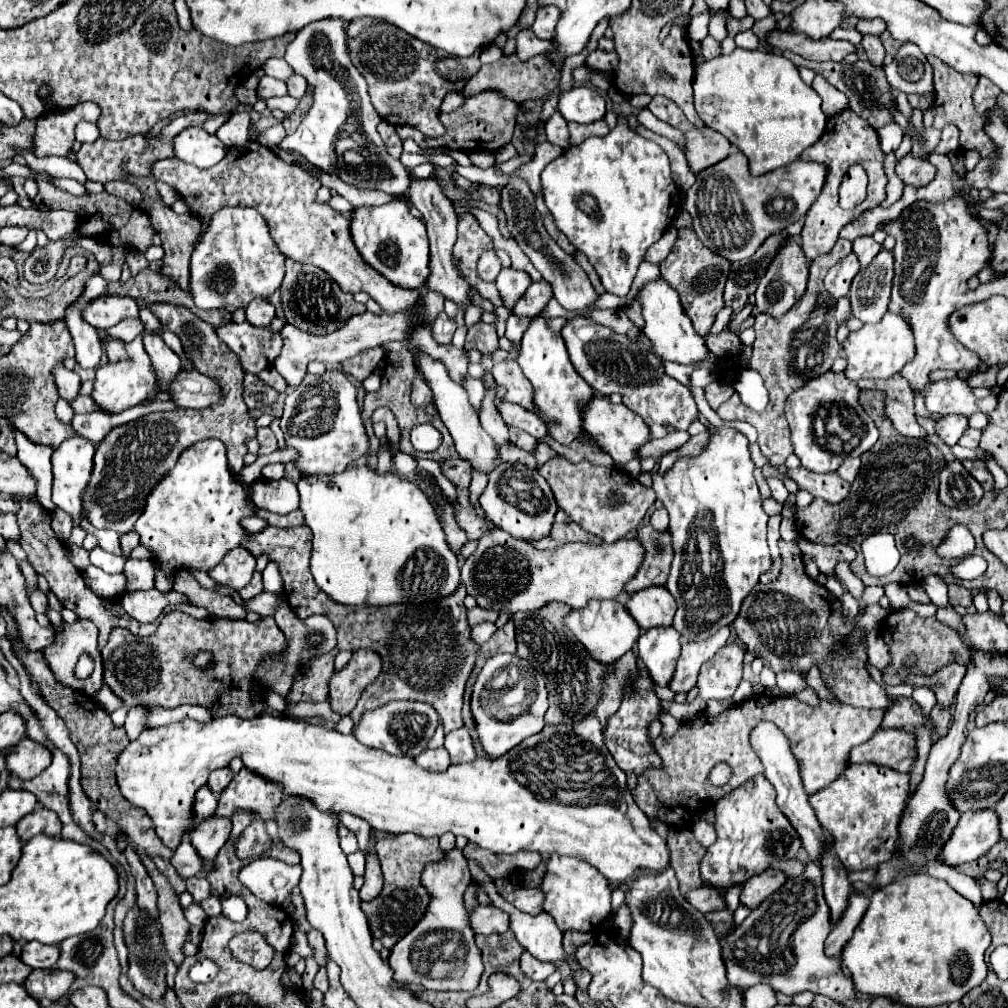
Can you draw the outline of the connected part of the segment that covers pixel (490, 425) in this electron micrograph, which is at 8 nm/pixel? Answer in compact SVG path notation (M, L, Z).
M488 388L486 394L484 394L484 400L482 400L482 406L478 410L480 414L480 422L482 422L482 428L494 438L496 442L496 448L500 448L502 444L508 442L508 426L504 424L504 420L498 416L496 412L496 406L494 406L494 396L496 396L496 388Z

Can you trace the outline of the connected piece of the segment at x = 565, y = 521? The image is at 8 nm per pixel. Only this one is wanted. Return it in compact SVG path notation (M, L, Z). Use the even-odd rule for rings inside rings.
M558 510L556 514L556 520L554 520L554 526L552 526L552 532L548 538L542 538L538 542L534 542L536 548L540 550L546 550L546 548L558 548L566 542L602 542L598 536L586 532L582 526L578 526L576 522L572 522L566 512Z

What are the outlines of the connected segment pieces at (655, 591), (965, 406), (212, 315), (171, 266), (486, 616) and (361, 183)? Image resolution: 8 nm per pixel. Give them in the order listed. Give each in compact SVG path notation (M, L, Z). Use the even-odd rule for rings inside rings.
M654 586L634 592L628 598L626 608L632 614L632 618L638 622L640 630L646 632L658 626L672 626L676 602L664 586Z
M958 376L950 380L930 382L916 394L924 396L928 412L938 412L942 416L946 414L964 414L964 416L972 416L976 413L990 414L997 406L997 397L976 398L968 382Z
M198 308L198 316L206 322L210 322L212 326L218 326L218 324L232 320L232 314L228 310L202 310L202 308Z
M154 204L150 210L150 220L154 230L162 234L162 248L166 252L162 274L178 280L182 288L190 284L190 256L198 246L202 232L202 222L190 214L176 214L164 204Z
M476 606L468 611L468 622L471 628L483 621L496 622L496 620L498 620L498 612L490 608Z
M342 18L316 20L306 24L296 32L296 38L288 44L284 60L294 68L296 74L304 76L308 84L316 88L314 104L304 116L298 130L286 136L278 146L281 149L300 152L310 164L318 166L328 174L336 174L348 184L358 188L376 188L388 194L404 194L408 188L408 174L400 160L386 154L382 138L376 132L376 126L382 118L370 104L366 92L366 82L360 72L350 62L350 48L346 36L346 22ZM349 117L355 118L349 118ZM346 150L360 150L364 156L364 170L348 168L342 154Z

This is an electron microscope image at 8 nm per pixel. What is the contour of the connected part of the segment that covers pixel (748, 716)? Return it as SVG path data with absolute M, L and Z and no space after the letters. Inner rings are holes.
M754 694L750 700L724 710L718 718L698 716L696 720L682 722L670 742L658 736L654 742L658 744L658 754L664 766L660 770L648 770L638 778L634 800L650 818L660 818L668 824L684 824L690 812L698 812L702 808L706 798L716 802L720 796L764 772L754 748L748 742L750 730L762 720L774 722L788 736L792 752L800 766L804 788L808 794L814 794L826 788L846 770L850 750L870 740L880 730L882 718L884 710L880 708L866 710L842 702L830 702L826 698L816 706L810 706L806 702L800 702L796 696L784 700L770 694ZM716 762L728 762L732 766L730 782L720 788L708 782L708 772Z

